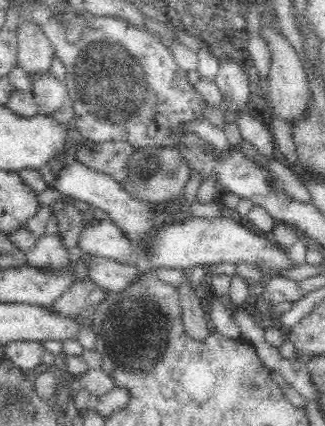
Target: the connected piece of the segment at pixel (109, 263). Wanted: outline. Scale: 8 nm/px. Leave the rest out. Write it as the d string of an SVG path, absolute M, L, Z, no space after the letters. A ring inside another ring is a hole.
M83 252L81 261L86 269L86 280L106 293L124 290L140 274L135 265L123 265L93 253Z

